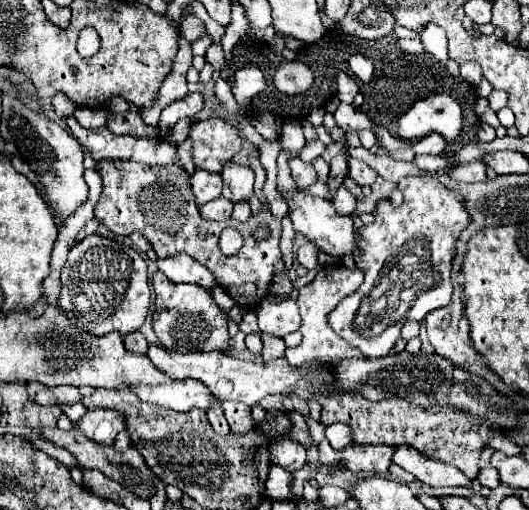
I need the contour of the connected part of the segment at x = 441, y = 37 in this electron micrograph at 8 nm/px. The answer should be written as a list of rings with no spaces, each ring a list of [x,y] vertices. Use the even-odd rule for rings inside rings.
[[[427,24],[425,30],[421,32],[421,42],[429,54],[433,54],[437,60],[447,60],[447,36],[445,30],[439,28],[437,24]]]

